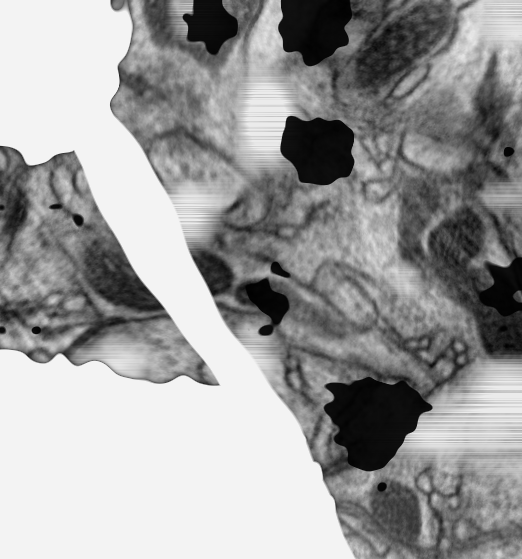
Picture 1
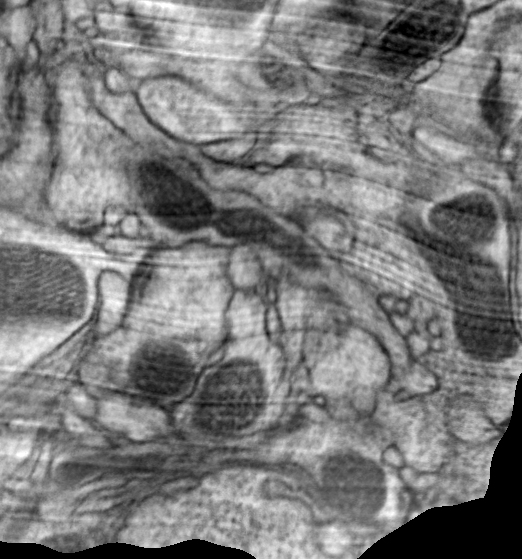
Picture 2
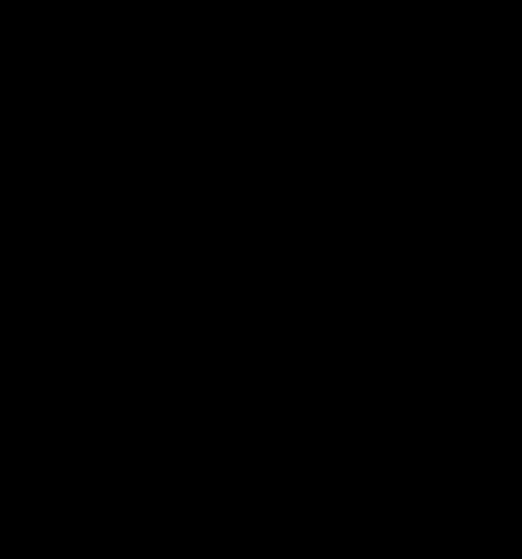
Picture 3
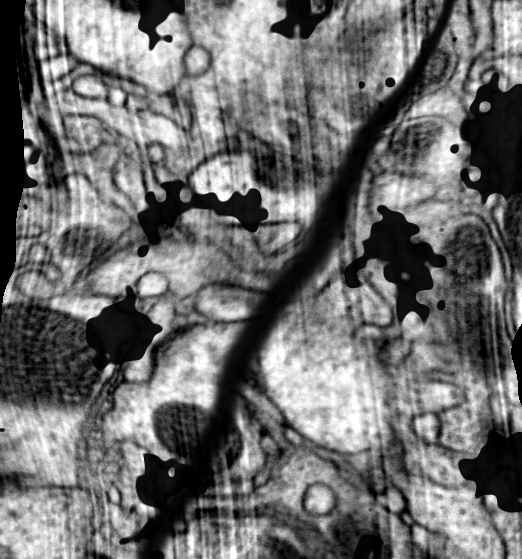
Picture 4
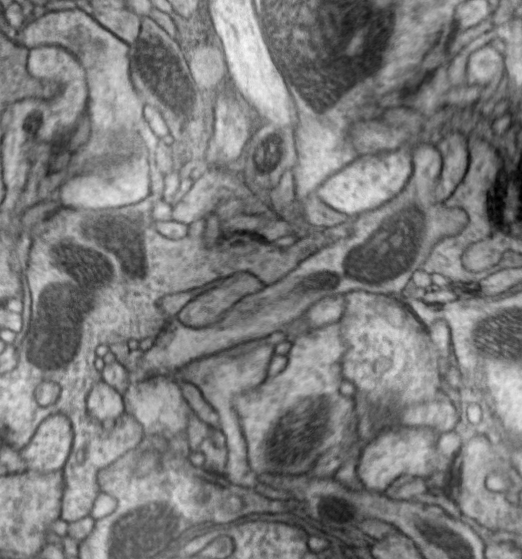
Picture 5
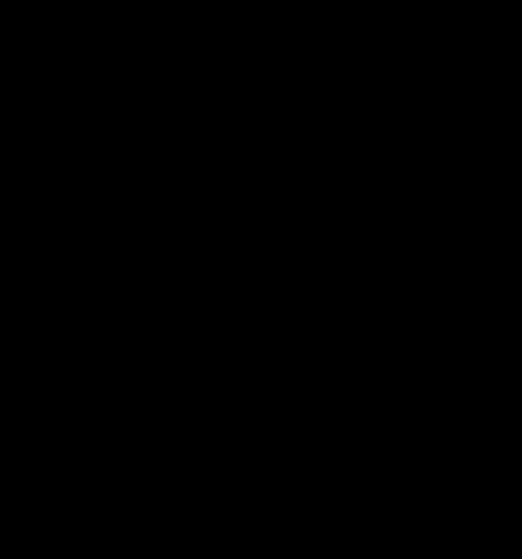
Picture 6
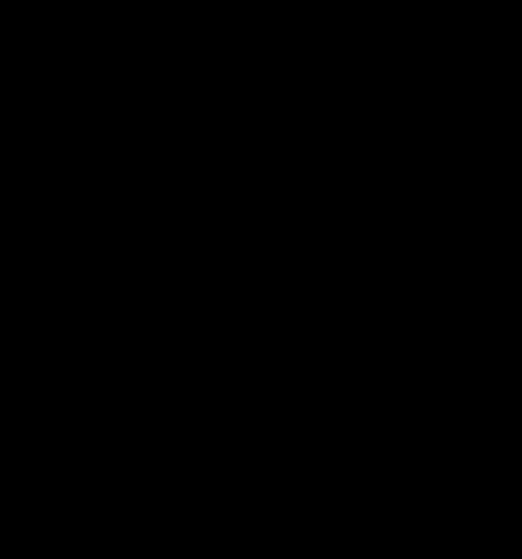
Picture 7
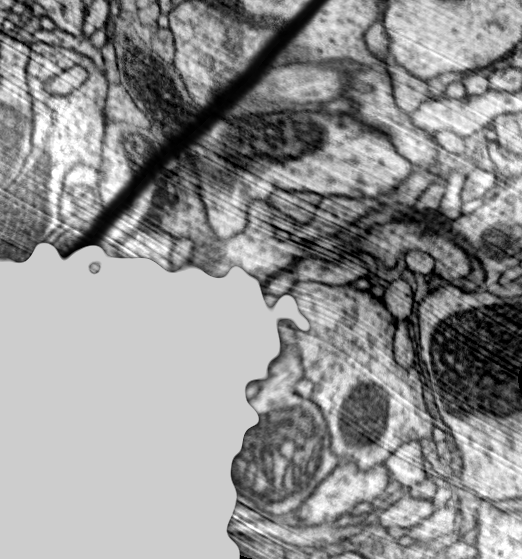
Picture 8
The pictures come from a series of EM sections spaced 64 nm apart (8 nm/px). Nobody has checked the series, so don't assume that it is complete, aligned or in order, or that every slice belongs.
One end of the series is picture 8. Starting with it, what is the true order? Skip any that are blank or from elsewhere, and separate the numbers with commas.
8, 4, 2, 1, 5

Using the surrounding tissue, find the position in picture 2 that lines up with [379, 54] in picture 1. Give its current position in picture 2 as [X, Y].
[403, 37]

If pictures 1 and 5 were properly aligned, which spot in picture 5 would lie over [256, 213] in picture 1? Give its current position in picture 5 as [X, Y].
[315, 218]

